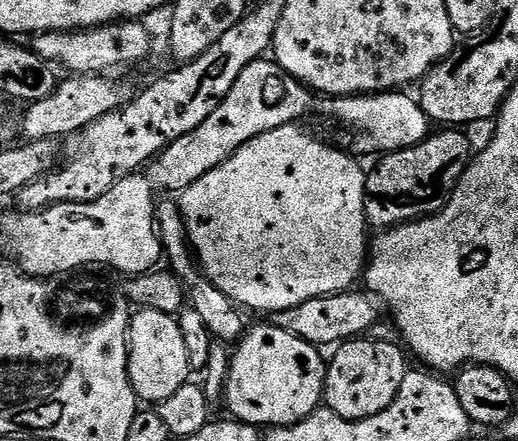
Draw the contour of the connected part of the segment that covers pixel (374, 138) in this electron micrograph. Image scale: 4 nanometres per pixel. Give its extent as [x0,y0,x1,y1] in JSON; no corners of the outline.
[319,90,430,151]

